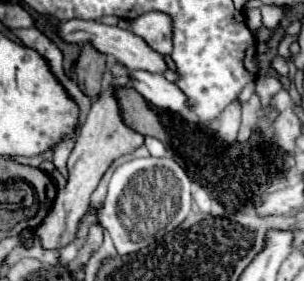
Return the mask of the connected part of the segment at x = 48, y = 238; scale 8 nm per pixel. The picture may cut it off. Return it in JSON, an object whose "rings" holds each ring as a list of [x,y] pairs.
{"rings":[[[111,63],[109,65],[109,75],[111,75],[111,83],[93,101],[91,111],[89,111],[85,123],[81,125],[79,137],[77,137],[75,147],[71,151],[71,157],[67,161],[67,171],[69,171],[67,185],[59,191],[51,211],[47,213],[47,217],[43,219],[43,223],[35,231],[35,235],[39,237],[43,249],[63,249],[65,245],[75,241],[79,221],[89,211],[91,195],[97,189],[97,185],[99,185],[101,177],[105,175],[105,171],[109,169],[109,165],[115,159],[119,159],[123,155],[129,155],[129,153],[133,153],[135,149],[139,149],[143,145],[143,135],[135,133],[129,125],[125,125],[123,113],[121,113],[121,107],[119,107],[119,101],[117,101],[117,89],[131,85],[131,73],[125,65]]]}

